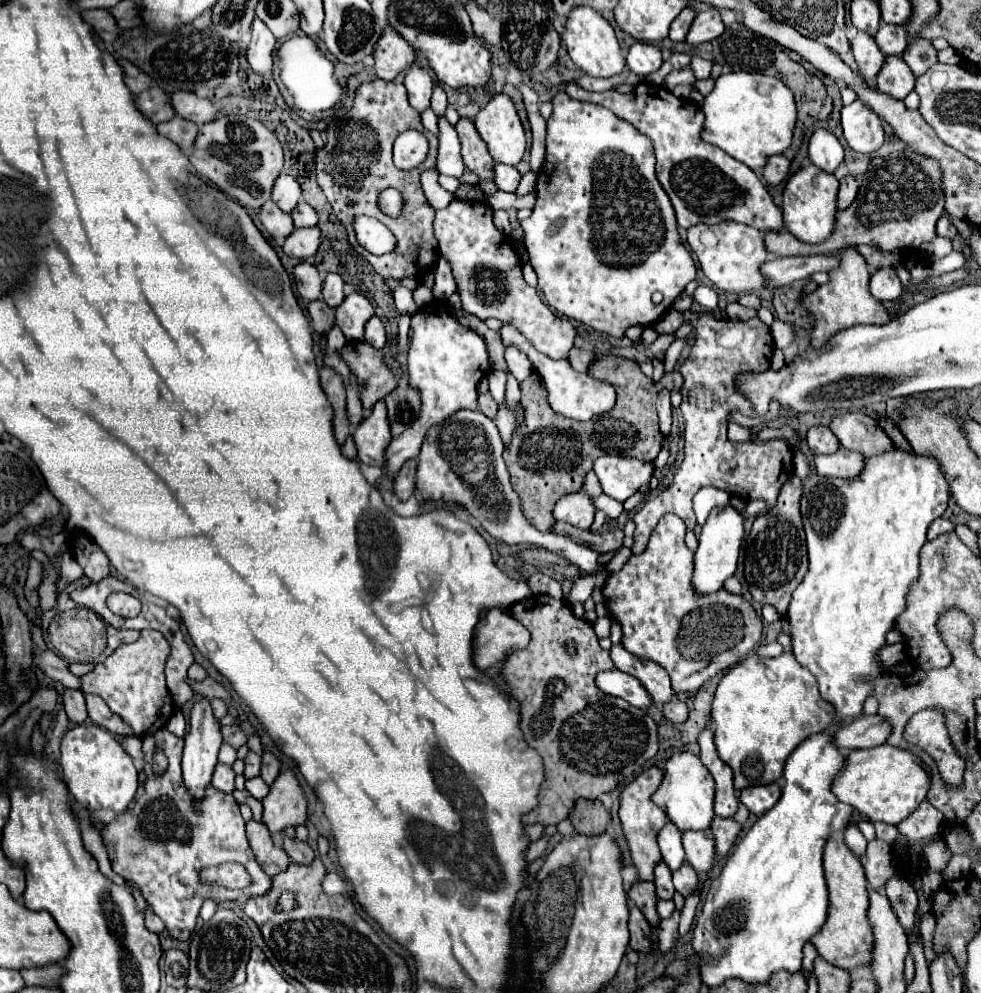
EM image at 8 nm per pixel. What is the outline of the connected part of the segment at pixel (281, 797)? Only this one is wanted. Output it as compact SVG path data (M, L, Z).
M291 767L281 771L263 799L263 823L271 833L281 833L283 827L307 821L307 797Z

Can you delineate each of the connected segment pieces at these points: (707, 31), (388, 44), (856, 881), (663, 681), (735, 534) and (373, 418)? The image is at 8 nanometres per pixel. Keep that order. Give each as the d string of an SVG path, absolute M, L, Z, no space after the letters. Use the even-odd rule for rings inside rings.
M707 9L707 11L701 11L697 13L689 33L687 33L687 43L691 45L699 45L699 43L705 43L705 41L711 41L715 37L719 37L723 33L723 21L721 21L721 15L717 9Z
M391 25L385 27L383 35L375 43L373 51L375 73L379 79L393 81L399 73L405 71L409 63L415 61L415 49L395 31Z
M827 839L825 851L823 851L823 869L825 869L825 881L829 891L829 911L827 921L823 927L813 935L811 943L815 945L817 953L829 961L831 965L837 965L841 969L853 969L857 965L869 963L871 959L871 943L873 933L867 919L867 907L869 907L869 895L867 895L867 879L863 873L863 867L859 859L851 853L851 849L841 839Z
M621 643L611 647L611 659L619 671L625 671L641 681L641 685L651 695L653 703L663 705L673 697L669 675L661 665L631 655L629 651L625 651L625 647Z
M733 505L715 507L709 513L709 517L701 529L699 549L695 551L695 573L693 573L695 591L699 591L699 593L717 591L719 587L723 587L723 581L735 573L739 547L741 547L741 539L745 533L743 523L745 523L743 515Z
M377 401L371 409L371 413L355 427L351 433L355 447L357 447L357 457L365 465L383 465L383 451L387 443L391 441L391 433L387 427L387 411L385 411L385 401Z

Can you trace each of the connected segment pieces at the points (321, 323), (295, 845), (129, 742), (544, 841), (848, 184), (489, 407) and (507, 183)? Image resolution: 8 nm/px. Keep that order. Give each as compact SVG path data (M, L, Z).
M321 299L307 303L307 313L309 313L313 329L317 333L329 331L333 327L333 323L335 323L335 311L331 307L327 307Z
M283 835L283 849L289 855L289 859L299 863L299 865L309 865L313 861L313 857L315 857L313 849L307 843L297 841L297 839L289 839L285 835Z
M125 737L123 747L129 751L133 759L143 759L143 749L141 749L141 739L139 737Z
M541 837L540 839L538 839L535 842L532 842L529 845L529 847L525 853L526 861L528 864L533 862L538 857L543 856L546 848L547 848L548 842L549 842L549 837Z
M845 175L845 177L841 179L841 185L839 185L837 209L839 209L839 211L847 209L847 207L853 203L855 195L857 195L857 181L855 181L855 177L853 177L853 175Z
M489 393L479 395L477 405L479 405L479 411L483 411L489 419L495 419L495 417L497 417L497 405L495 405L495 401L491 399L491 395L489 395Z
M497 163L493 173L495 173L493 181L495 181L495 185L497 185L501 191L513 193L513 191L517 189L521 175L519 175L519 171L517 171L515 167L511 167L511 165L503 165L503 163Z

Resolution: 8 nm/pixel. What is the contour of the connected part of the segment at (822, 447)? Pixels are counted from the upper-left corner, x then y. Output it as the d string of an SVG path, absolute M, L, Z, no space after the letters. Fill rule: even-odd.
M811 427L807 431L807 445L813 453L833 453L839 449L837 437L831 433L829 427Z

